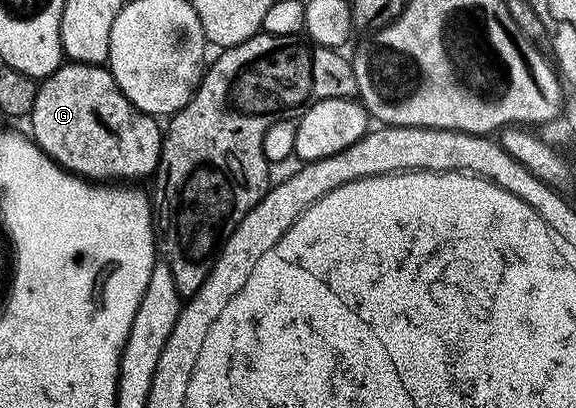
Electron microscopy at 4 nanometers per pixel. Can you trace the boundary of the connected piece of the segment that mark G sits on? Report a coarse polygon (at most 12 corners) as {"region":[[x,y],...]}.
{"region":[[68,60],[30,134],[97,184],[155,175],[161,123],[110,70]]}

